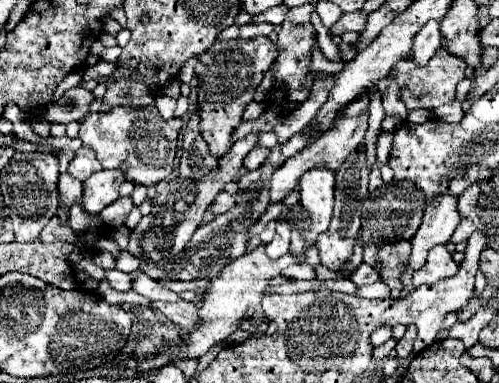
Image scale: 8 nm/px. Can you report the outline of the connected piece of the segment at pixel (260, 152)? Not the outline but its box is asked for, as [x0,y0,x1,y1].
[244,147,270,171]

